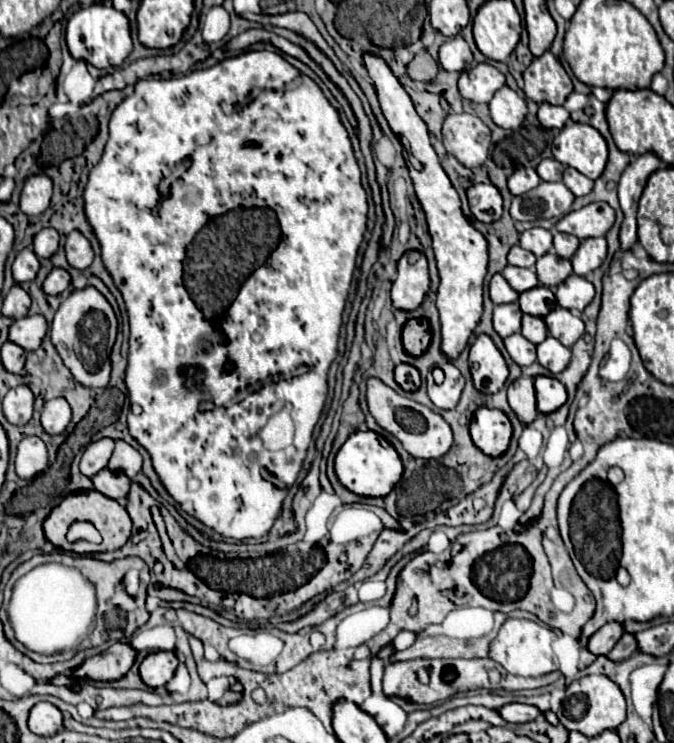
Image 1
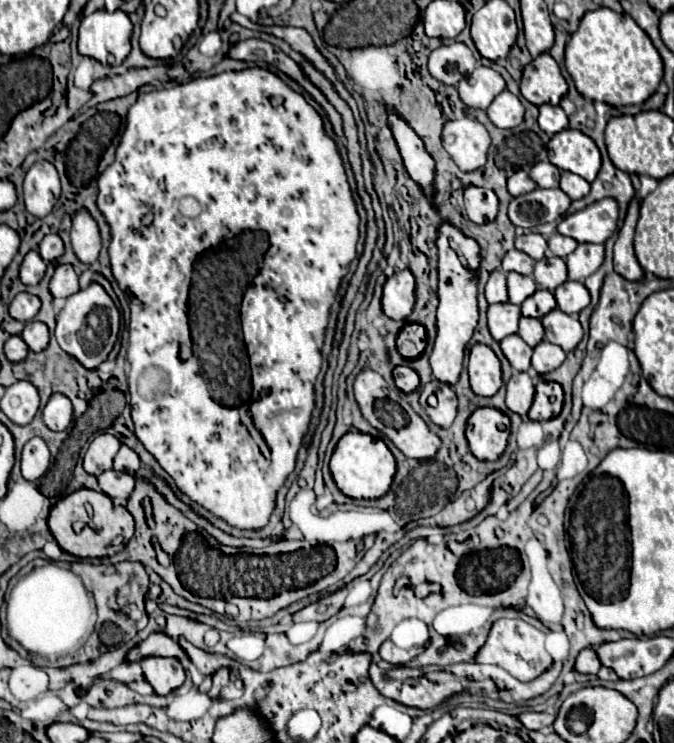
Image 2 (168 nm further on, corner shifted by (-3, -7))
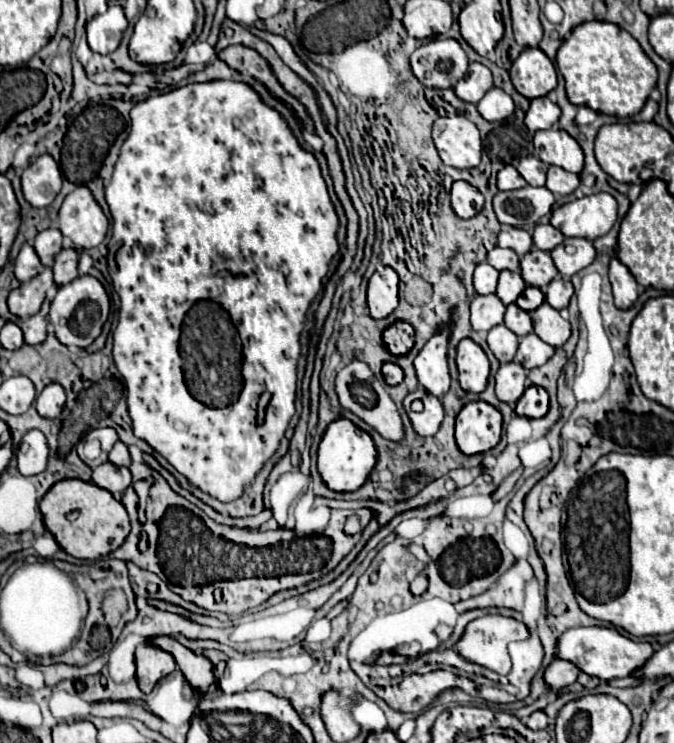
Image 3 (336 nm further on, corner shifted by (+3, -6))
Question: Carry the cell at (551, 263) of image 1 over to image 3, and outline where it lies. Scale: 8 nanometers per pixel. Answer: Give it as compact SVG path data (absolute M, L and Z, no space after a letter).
M532 247L530 253L520 257L520 269L522 269L522 279L528 285L540 287L542 291L546 291L548 283L558 275L558 269L554 267L550 253L540 251L536 247Z

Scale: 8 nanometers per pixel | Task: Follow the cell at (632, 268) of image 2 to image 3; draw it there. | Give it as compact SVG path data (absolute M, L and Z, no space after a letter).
M618 259L610 261L610 283L612 283L612 293L614 293L614 305L616 307L632 307L640 295L640 285L624 267Z

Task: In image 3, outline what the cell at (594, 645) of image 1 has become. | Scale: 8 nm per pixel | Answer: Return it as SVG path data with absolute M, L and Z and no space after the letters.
M554 659L544 671L544 683L552 691L560 691L560 689L572 685L576 681L578 673L580 673L580 669L574 663L562 661L562 659Z

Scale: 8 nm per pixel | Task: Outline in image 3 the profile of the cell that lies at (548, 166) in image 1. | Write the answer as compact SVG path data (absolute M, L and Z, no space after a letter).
M532 155L526 159L520 159L518 163L518 173L526 179L528 185L534 185L534 187L542 187L546 183L546 169L548 165Z

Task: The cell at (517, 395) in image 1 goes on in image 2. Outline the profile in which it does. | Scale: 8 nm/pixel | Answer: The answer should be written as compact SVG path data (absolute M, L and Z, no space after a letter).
M514 372L506 386L506 406L518 416L526 418L534 400L534 384L528 372Z

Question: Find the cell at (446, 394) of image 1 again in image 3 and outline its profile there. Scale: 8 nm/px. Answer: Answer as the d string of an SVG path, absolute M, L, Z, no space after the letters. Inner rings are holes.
M422 387L406 395L406 399L404 399L404 409L406 409L408 417L410 417L410 423L412 423L414 431L416 431L418 435L422 435L422 437L434 435L434 433L440 429L440 423L442 423L442 419L444 419L442 403L440 403L434 395L426 393ZM414 399L422 399L422 403L424 403L424 411L422 411L422 413L410 411L410 403L412 403Z

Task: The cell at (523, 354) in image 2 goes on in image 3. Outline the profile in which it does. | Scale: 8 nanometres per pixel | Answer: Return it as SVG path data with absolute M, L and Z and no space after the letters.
M496 325L488 331L488 347L494 353L494 357L500 363L508 363L514 359L516 349L518 349L518 337L506 327L506 325Z

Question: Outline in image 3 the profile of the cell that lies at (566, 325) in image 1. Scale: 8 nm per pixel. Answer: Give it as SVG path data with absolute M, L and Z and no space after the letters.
M542 303L542 307L534 309L530 313L532 317L532 325L534 325L534 333L546 341L552 347L562 347L568 337L570 337L570 323L566 319L562 319L562 315L550 307L548 303Z

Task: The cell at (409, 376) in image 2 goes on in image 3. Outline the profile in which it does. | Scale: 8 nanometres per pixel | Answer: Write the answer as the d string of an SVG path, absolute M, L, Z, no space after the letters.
M384 363L382 365L382 375L384 375L388 385L398 385L404 379L402 369L398 365L394 365L394 363Z

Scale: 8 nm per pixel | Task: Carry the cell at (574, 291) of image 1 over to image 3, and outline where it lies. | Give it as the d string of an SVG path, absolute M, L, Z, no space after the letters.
M554 279L550 285L548 285L548 291L546 291L546 301L554 307L554 309L564 309L568 307L568 301L574 293L574 287L570 281L564 281L564 279Z

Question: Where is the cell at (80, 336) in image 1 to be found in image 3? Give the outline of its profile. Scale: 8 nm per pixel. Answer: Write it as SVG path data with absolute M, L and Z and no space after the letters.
M82 275L58 287L56 297L50 301L50 323L54 325L54 331L60 343L76 345L84 349L100 335L102 325L108 319L108 311L110 311L110 299L102 283L92 275Z

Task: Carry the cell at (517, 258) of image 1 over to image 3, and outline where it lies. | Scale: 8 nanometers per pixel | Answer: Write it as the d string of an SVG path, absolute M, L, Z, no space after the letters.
M494 247L492 251L488 251L488 259L486 259L494 269L498 271L520 271L520 259L512 249L502 249L502 247Z

